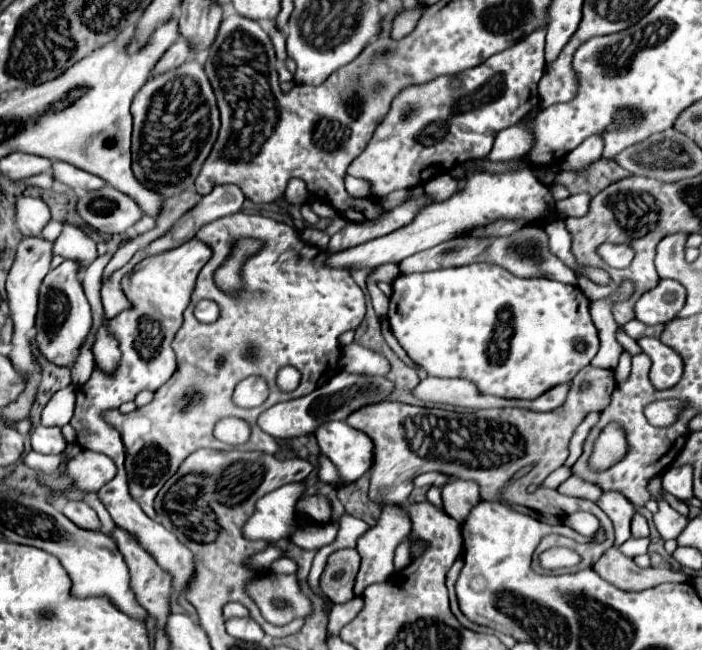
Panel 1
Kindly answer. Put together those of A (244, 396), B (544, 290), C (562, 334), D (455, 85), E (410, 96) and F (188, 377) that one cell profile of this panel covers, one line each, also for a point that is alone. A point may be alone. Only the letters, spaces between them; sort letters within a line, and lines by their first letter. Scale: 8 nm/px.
A
B C
D E
F

